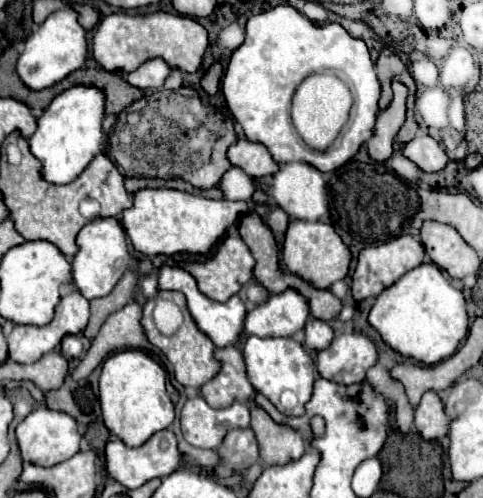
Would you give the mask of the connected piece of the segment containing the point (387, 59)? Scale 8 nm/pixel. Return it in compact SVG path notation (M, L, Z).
M383 49L381 55L379 55L379 61L377 61L377 77L383 85L383 89L389 89L391 85L391 79L397 77L401 79L409 89L411 93L415 91L415 81L411 79L411 75L407 73L407 67L403 65L403 61L397 57L397 53L393 53L391 49Z

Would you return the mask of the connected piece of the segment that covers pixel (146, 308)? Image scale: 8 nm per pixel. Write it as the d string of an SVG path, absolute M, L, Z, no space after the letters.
M161 291L159 293L159 297L161 299L169 299L169 301L173 301L173 303L177 303L179 307L181 307L181 311L183 311L183 325L179 327L179 331L175 333L175 335L171 335L171 337L165 337L165 335L161 335L159 331L157 331L157 327L155 327L155 323L153 323L153 301L147 301L145 305L143 305L143 319L141 319L141 323L143 323L143 327L145 327L145 335L147 335L147 339L155 345L155 347L159 347L163 353L165 353L165 357L171 361L171 365L173 365L173 369L175 369L175 379L181 383L181 385L185 385L185 387L201 387L201 385L205 385L209 379L213 379L217 373L219 373L219 369L221 369L221 361L217 361L215 359L215 345L213 345L213 341L197 327L197 323L193 321L193 317L191 317L191 313L189 313L189 309L187 309L187 303L185 303L185 295L183 293L179 293L179 291Z

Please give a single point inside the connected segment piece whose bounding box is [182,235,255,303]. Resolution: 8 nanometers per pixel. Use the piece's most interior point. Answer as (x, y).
(231, 267)

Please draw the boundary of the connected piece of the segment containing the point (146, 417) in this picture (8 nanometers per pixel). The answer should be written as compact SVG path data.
M127 349L107 357L99 379L99 401L105 427L129 447L141 447L151 435L167 429L175 419L175 407L165 385L165 369L144 350Z

